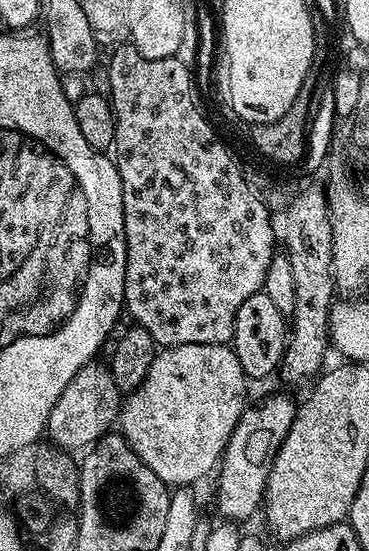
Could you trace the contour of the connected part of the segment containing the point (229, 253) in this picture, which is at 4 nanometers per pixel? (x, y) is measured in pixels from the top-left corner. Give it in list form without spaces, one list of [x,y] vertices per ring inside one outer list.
[[[119,44],[111,54],[111,63],[107,66],[107,86],[109,101],[115,113],[115,144],[113,161],[121,176],[121,200],[123,201],[123,223],[125,224],[125,244],[127,245],[127,263],[125,264],[125,292],[123,304],[126,313],[132,314],[134,325],[145,328],[153,336],[156,347],[180,346],[181,344],[213,344],[222,346],[230,343],[233,336],[233,324],[237,308],[249,300],[249,296],[264,289],[267,269],[272,258],[277,254],[277,230],[271,227],[272,211],[268,209],[256,189],[247,182],[248,175],[235,163],[227,146],[215,135],[207,118],[198,110],[199,102],[195,99],[197,82],[190,65],[182,62],[179,56],[165,59],[146,59],[130,44]]]

